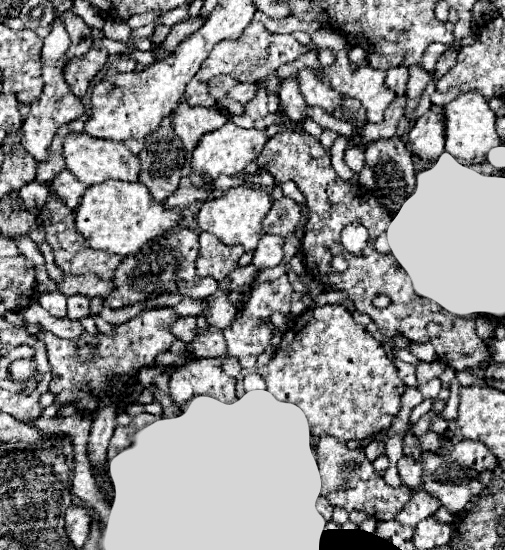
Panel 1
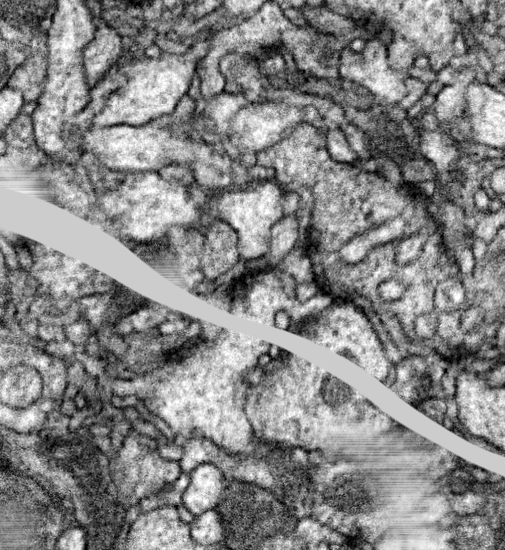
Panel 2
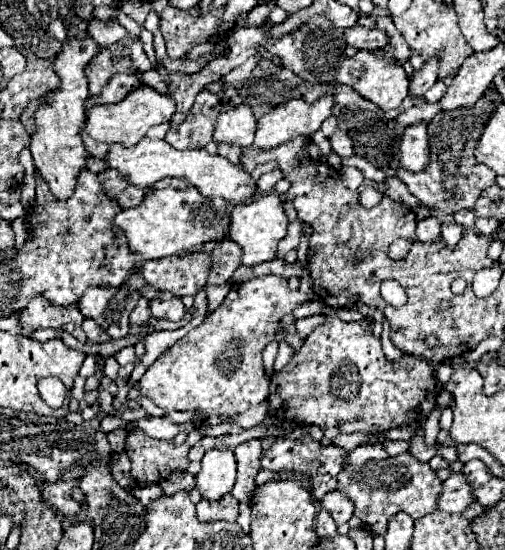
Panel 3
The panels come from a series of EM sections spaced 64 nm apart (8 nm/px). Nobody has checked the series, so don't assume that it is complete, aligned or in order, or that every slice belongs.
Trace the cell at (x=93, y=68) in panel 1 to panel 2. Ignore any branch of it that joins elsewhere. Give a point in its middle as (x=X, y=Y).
(x=106, y=49)

